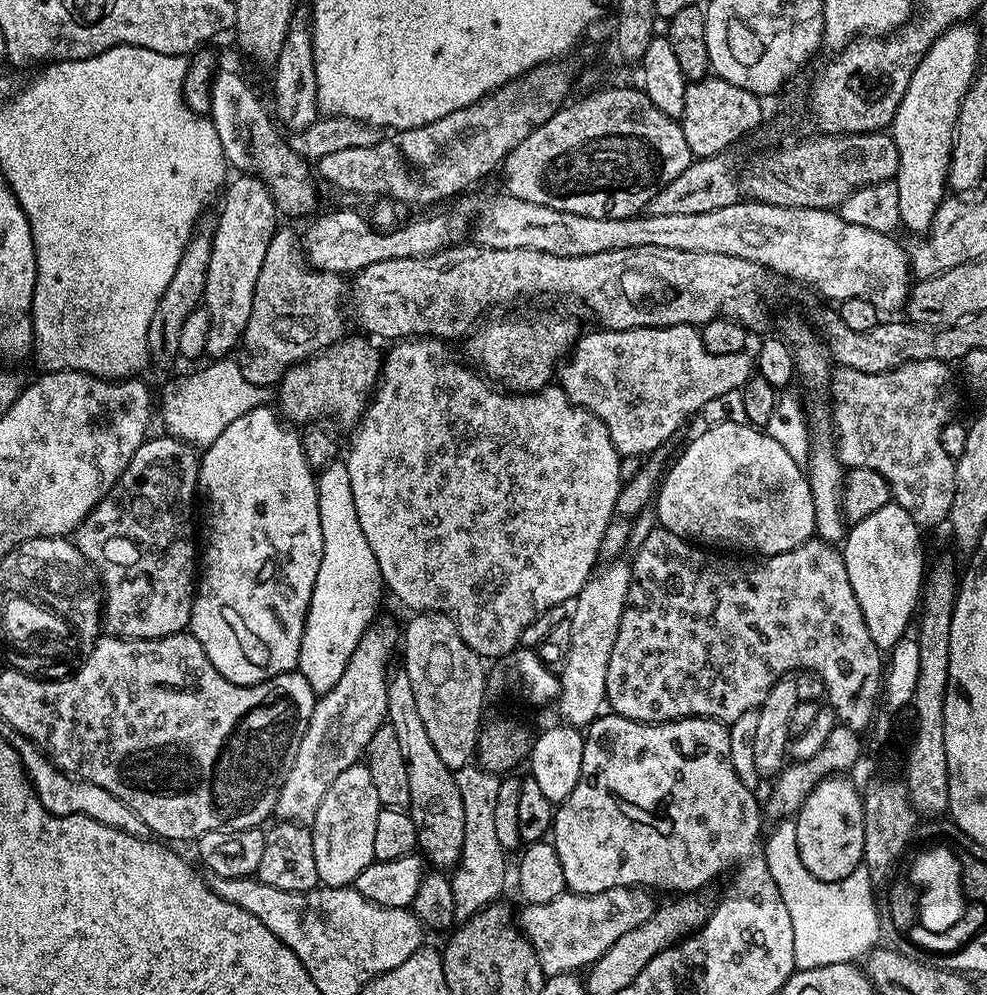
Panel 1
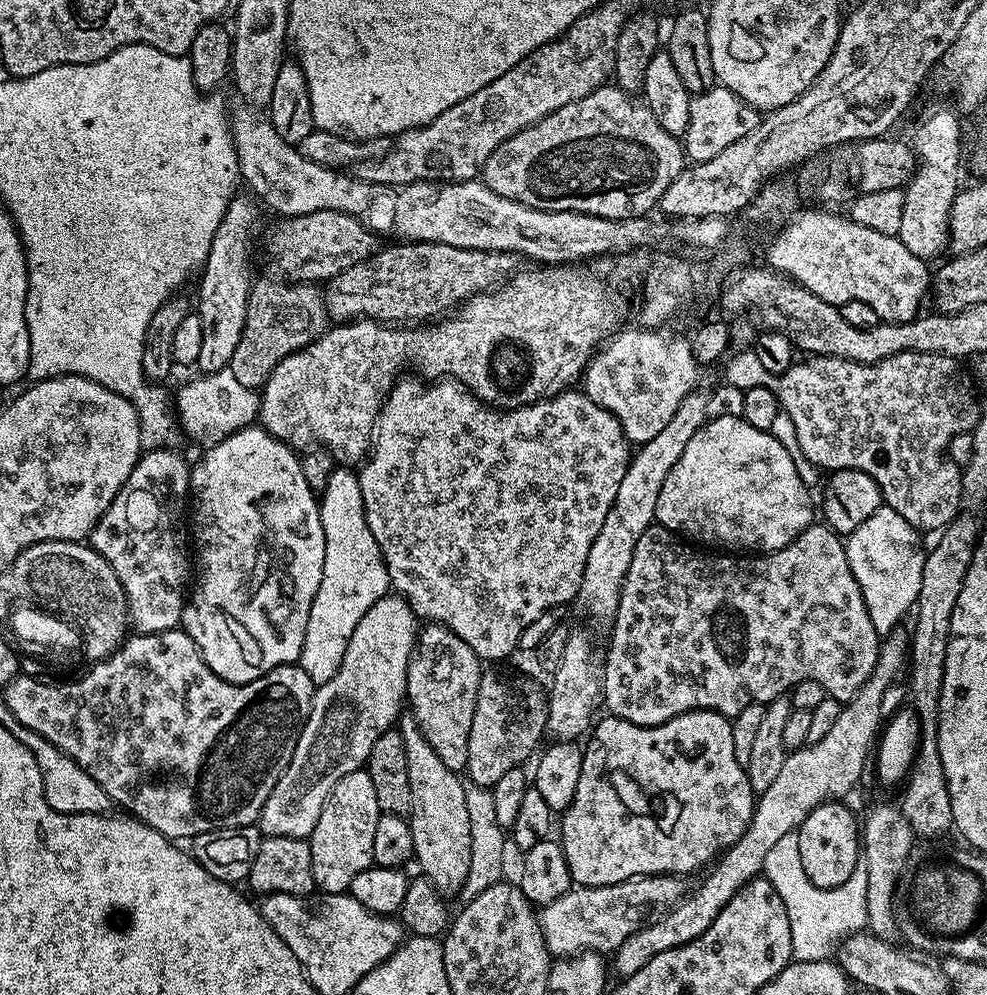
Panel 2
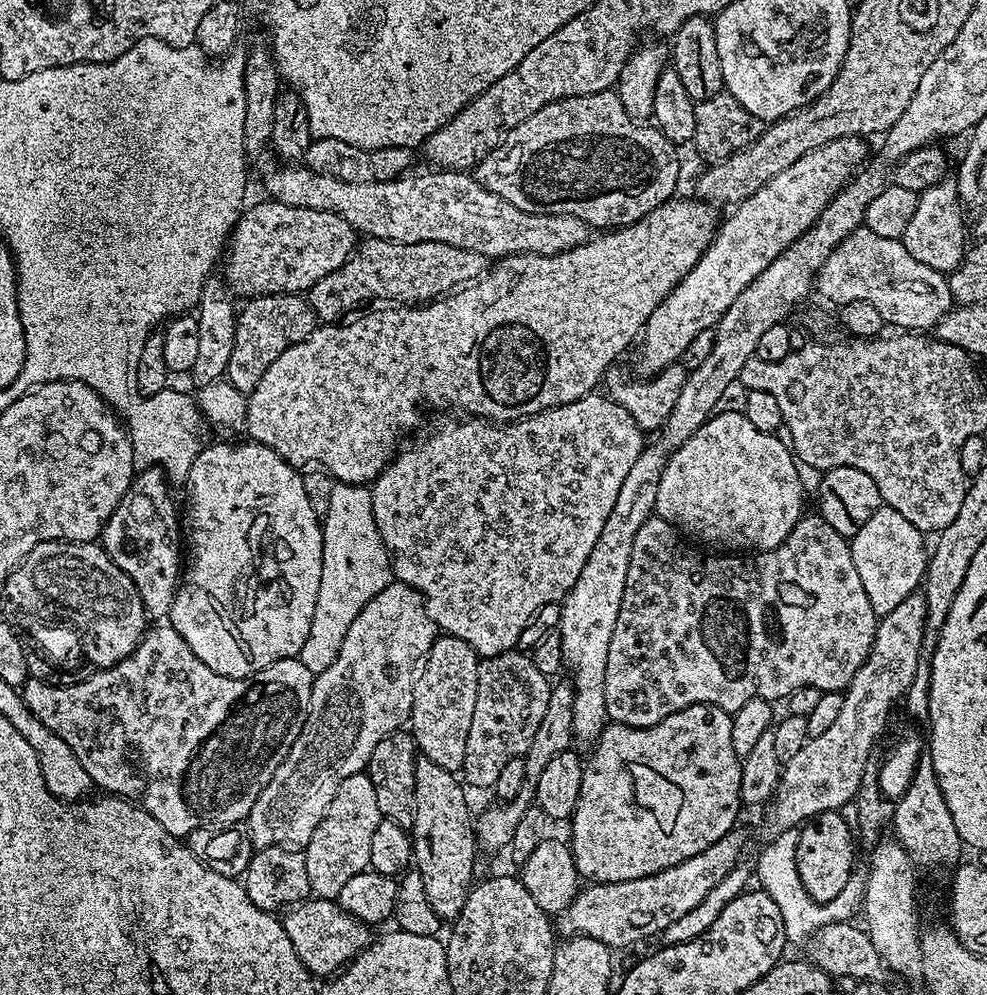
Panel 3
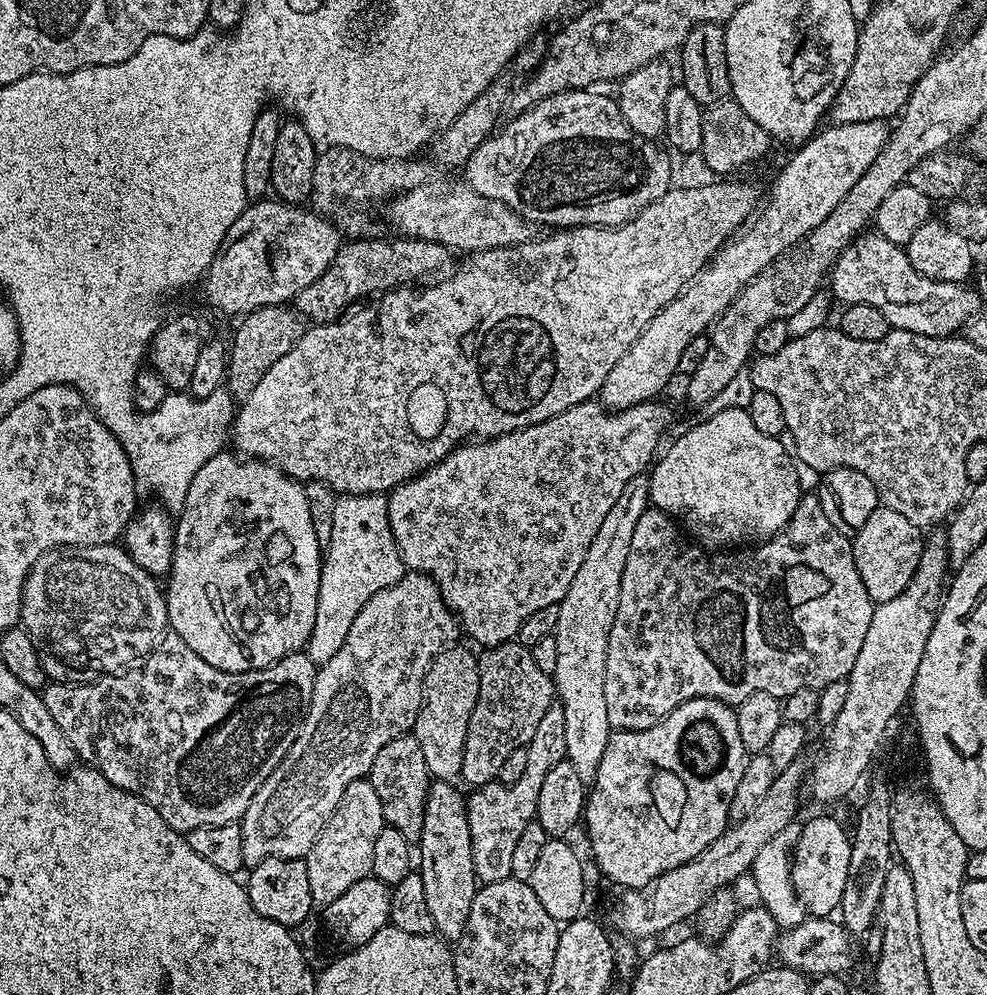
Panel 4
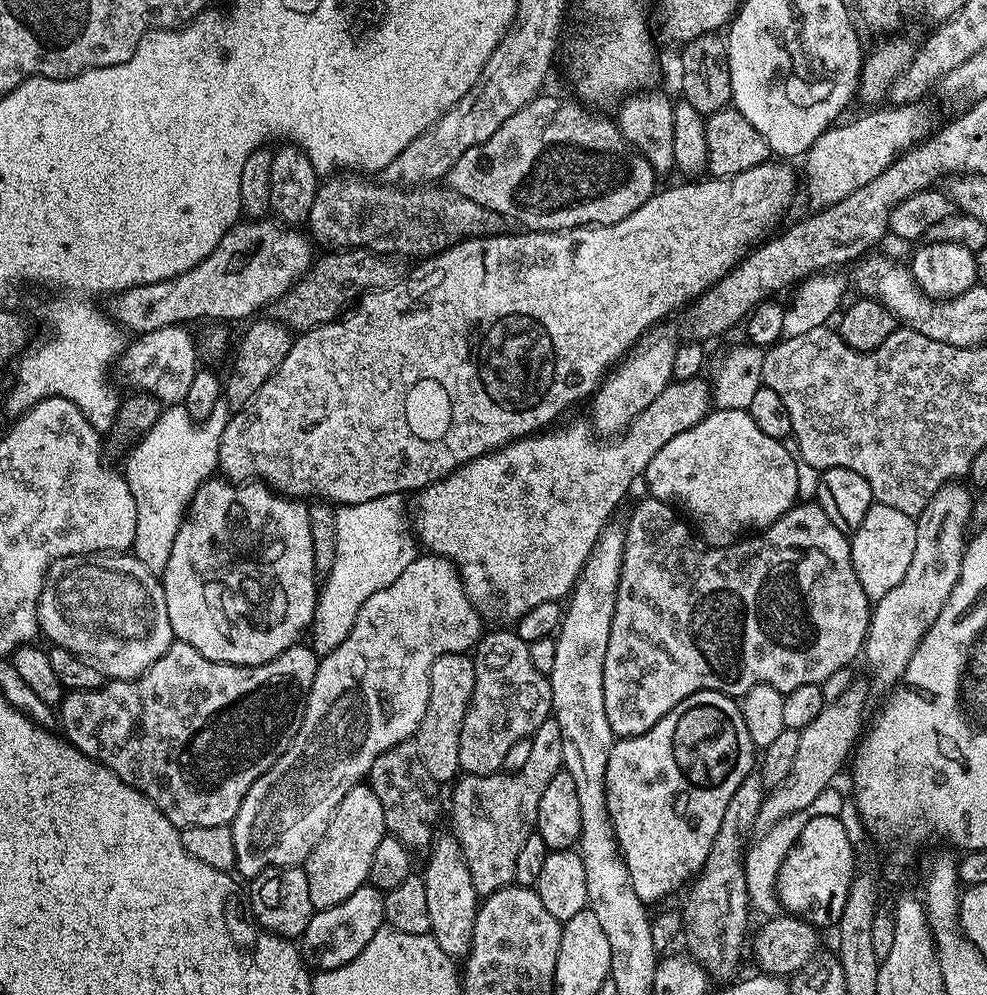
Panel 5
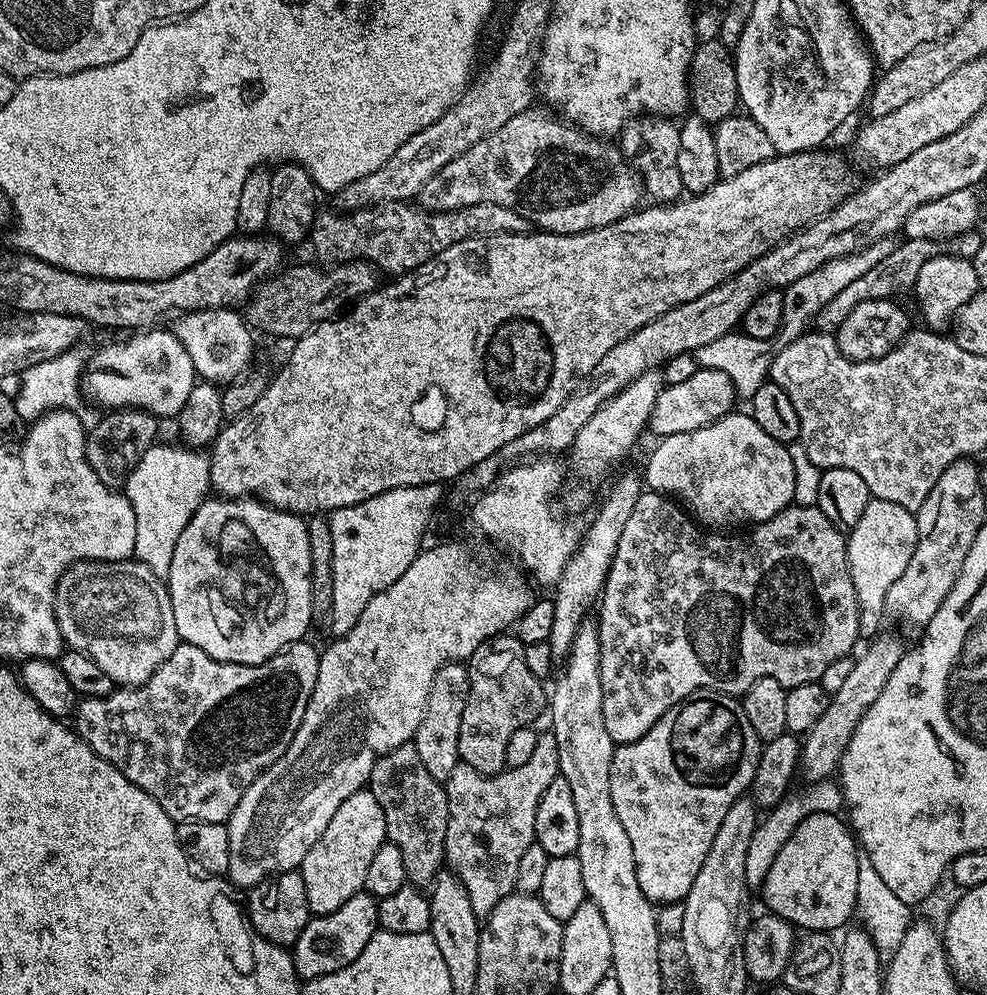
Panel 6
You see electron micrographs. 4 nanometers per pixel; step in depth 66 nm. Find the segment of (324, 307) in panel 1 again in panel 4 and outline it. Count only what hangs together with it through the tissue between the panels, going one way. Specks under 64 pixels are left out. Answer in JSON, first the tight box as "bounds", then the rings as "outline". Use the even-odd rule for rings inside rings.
{"bounds":[226,304,306,402],"outline":[[[275,304],[259,308],[247,313],[244,320],[236,328],[236,333],[232,336],[232,344],[228,348],[228,374],[226,377],[226,387],[233,401],[243,402],[250,398],[250,390],[262,382],[262,374],[291,350],[302,338],[306,331],[305,321],[302,319],[295,307]]]}

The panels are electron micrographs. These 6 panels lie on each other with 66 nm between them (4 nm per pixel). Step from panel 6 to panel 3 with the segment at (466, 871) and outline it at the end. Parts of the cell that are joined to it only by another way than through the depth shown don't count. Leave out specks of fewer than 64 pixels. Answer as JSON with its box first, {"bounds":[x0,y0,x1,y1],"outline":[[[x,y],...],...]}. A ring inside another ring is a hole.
{"bounds":[475,683,574,852],"outline":[[[571,683],[556,684],[550,694],[550,702],[546,705],[546,715],[543,716],[541,724],[538,725],[538,734],[534,734],[534,742],[530,742],[528,755],[524,757],[526,762],[526,778],[522,782],[522,790],[513,800],[507,802],[493,803],[493,808],[488,808],[484,813],[479,813],[475,821],[476,842],[481,849],[488,852],[500,852],[511,845],[514,838],[514,830],[518,827],[518,818],[526,814],[528,808],[533,807],[538,778],[542,778],[542,770],[553,758],[558,758],[558,754],[569,751],[573,747],[574,737],[572,727],[574,726],[574,694]]]}

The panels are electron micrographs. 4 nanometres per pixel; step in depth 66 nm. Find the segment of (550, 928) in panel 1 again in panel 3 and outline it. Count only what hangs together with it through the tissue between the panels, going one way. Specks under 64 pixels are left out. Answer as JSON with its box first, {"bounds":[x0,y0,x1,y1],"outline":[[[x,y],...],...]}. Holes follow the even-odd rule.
{"bounds":[559,830,744,950],"outline":[[[733,830],[718,838],[714,846],[706,846],[706,850],[694,854],[694,858],[669,864],[661,872],[613,884],[589,883],[581,887],[574,902],[559,913],[559,931],[564,931],[565,937],[598,938],[598,942],[613,950],[628,948],[647,936],[659,937],[670,922],[678,922],[678,918],[690,914],[690,910],[694,910],[694,906],[698,906],[698,902],[702,902],[702,898],[706,898],[706,894],[741,863],[743,852],[744,836],[740,830]]]}

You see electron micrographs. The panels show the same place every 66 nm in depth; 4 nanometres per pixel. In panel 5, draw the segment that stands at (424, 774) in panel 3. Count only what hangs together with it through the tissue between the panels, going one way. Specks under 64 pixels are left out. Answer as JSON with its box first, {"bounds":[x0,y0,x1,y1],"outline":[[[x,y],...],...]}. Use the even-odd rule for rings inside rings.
{"bounds":[422,835,481,958],"outline":[[[437,835],[433,839],[432,847],[426,852],[428,861],[424,864],[422,875],[430,913],[430,934],[448,956],[463,958],[468,955],[470,942],[474,938],[474,918],[480,908],[481,897],[474,890],[474,878],[470,878],[470,866],[466,866],[460,844],[455,835],[447,835]]]}

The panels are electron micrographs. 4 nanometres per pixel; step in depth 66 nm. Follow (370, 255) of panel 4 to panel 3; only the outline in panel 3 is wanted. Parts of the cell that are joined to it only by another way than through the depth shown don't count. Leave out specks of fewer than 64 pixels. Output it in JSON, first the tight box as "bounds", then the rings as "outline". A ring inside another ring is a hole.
{"bounds":[306,238,490,321],"outline":[[[371,238],[365,241],[346,263],[334,270],[334,274],[326,274],[326,278],[308,289],[306,299],[314,310],[317,321],[339,321],[349,315],[347,312],[351,308],[356,308],[367,300],[403,302],[408,306],[426,304],[479,280],[490,267],[489,257],[474,254],[474,250],[446,246],[446,242],[399,244]]]}

